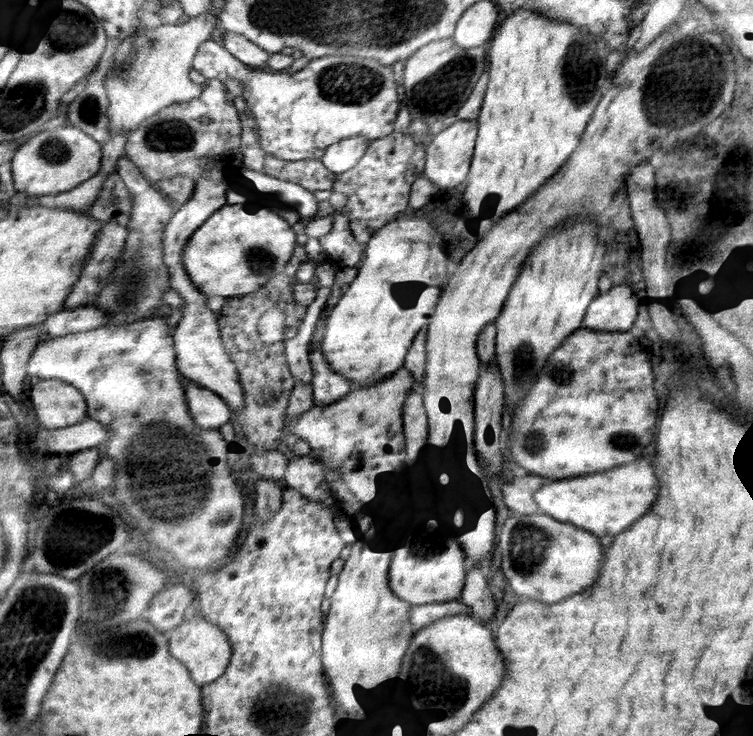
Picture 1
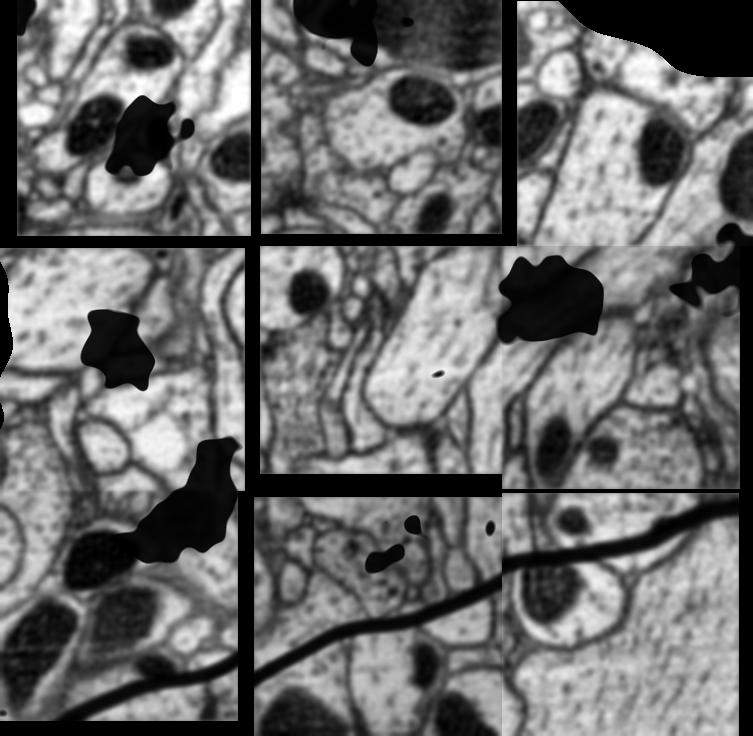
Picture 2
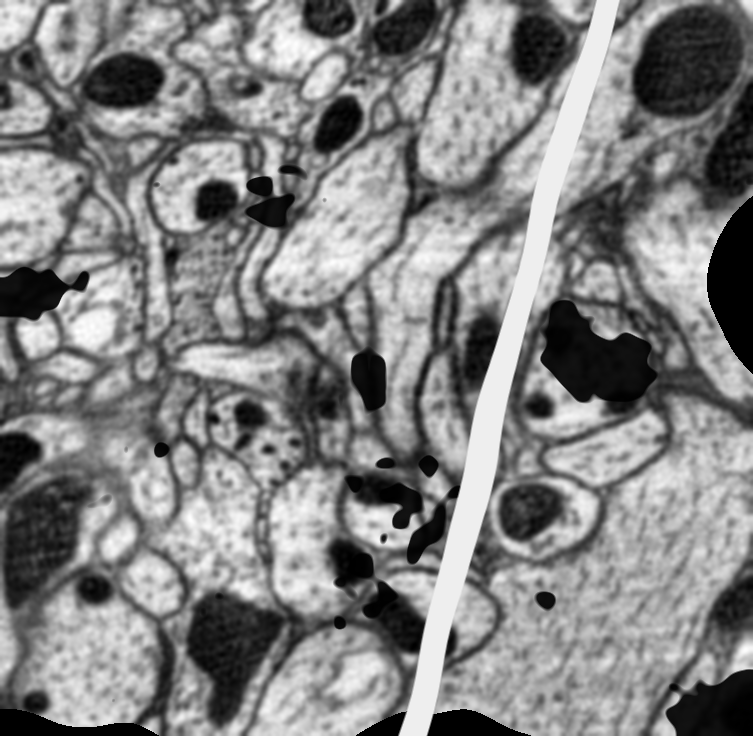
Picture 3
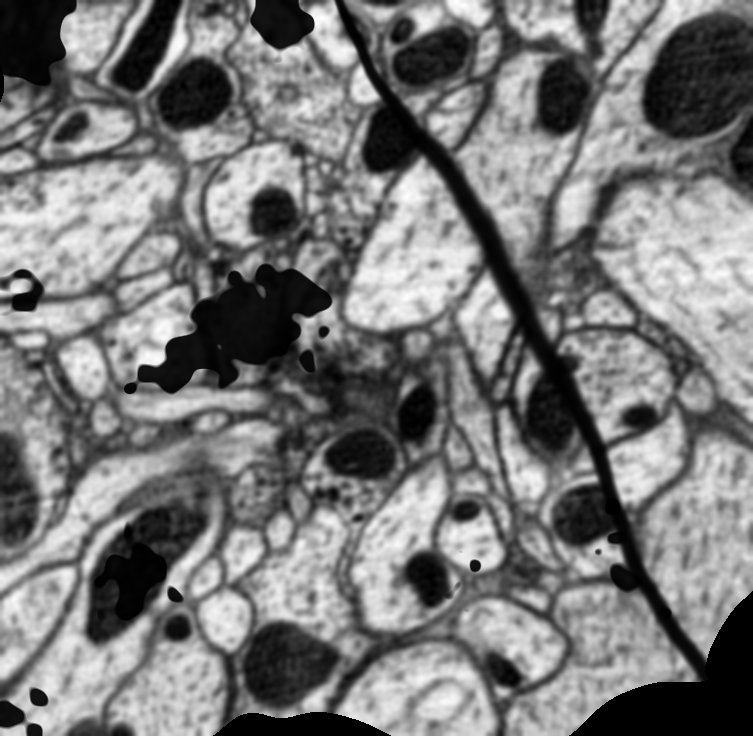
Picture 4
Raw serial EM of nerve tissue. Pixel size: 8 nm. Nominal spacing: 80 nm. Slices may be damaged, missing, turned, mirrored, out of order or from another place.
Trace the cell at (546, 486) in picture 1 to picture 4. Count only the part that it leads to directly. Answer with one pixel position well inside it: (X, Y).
(625, 476)

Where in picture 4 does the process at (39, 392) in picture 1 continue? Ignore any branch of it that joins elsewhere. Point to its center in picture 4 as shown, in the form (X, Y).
(84, 361)

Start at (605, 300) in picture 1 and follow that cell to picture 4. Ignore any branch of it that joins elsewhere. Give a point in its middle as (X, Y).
(605, 309)

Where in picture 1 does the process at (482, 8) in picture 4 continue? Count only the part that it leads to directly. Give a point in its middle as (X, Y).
(476, 26)

